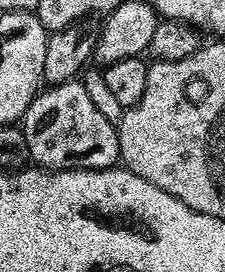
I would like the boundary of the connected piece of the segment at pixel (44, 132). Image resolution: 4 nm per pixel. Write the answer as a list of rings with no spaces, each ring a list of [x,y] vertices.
[[[75,79],[43,88],[32,99],[28,111],[22,116],[20,128],[27,140],[29,160],[39,169],[113,169],[119,164],[118,130],[92,103],[81,80]]]

